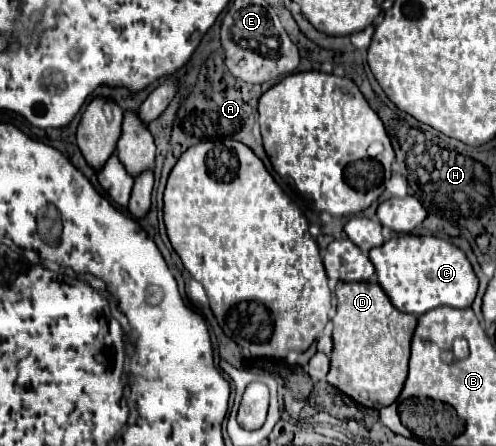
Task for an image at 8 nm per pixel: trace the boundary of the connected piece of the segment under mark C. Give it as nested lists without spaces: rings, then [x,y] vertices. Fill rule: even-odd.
[[[395,234],[383,246],[373,248],[369,258],[375,264],[381,288],[389,296],[391,304],[401,312],[421,316],[439,306],[471,308],[477,296],[479,278],[475,276],[471,262],[461,248],[443,238]],[[389,258],[395,262],[389,262]]]

